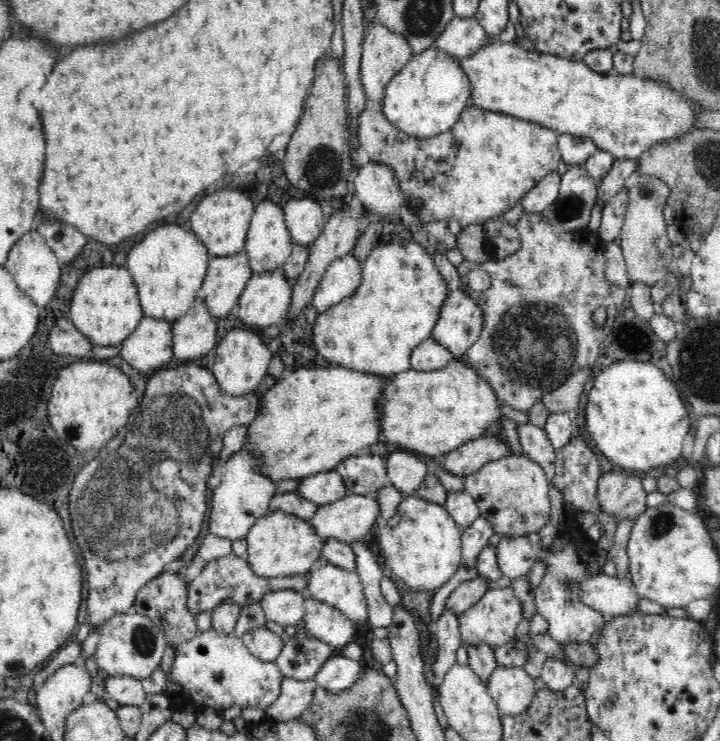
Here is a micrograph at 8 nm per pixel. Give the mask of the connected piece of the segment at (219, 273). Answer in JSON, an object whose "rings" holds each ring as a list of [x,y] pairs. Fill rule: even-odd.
{"rings":[[[244,251],[230,256],[210,257],[206,278],[198,296],[207,306],[207,312],[216,319],[234,312],[239,294],[252,278]]]}

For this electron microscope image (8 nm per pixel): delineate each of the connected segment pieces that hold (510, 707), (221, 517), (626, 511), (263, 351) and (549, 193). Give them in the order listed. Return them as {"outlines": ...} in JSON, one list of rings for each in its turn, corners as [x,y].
{"outlines":[[[[496,666],[487,683],[487,692],[501,715],[520,715],[530,707],[537,692],[534,684],[535,679],[523,667]]],[[[236,452],[218,468],[220,486],[212,490],[212,502],[210,502],[210,516],[208,516],[208,532],[224,538],[225,540],[238,540],[245,538],[250,527],[262,516],[266,516],[266,510],[270,501],[276,496],[276,488],[281,484],[272,483],[269,478],[259,478],[253,468],[255,462],[245,454]]],[[[608,471],[597,480],[597,504],[602,512],[614,516],[618,523],[636,518],[646,508],[646,491],[642,487],[642,478],[626,473]]],[[[242,326],[232,329],[222,338],[207,362],[210,362],[209,367],[212,369],[218,389],[223,394],[238,398],[256,392],[258,385],[268,374],[272,357],[273,353],[266,346],[265,340],[255,334],[251,328]]],[[[557,170],[549,172],[522,198],[523,213],[543,213],[559,196],[561,176]]]]}

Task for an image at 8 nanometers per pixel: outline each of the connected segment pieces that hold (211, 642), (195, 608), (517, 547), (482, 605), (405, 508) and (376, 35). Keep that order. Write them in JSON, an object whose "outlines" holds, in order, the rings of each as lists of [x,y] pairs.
{"outlines":[[[[213,628],[204,632],[199,631],[194,638],[178,646],[174,654],[174,663],[168,683],[175,682],[183,689],[183,693],[190,694],[193,701],[192,707],[197,713],[207,708],[226,710],[233,706],[240,707],[240,709],[256,707],[266,710],[280,696],[280,690],[282,690],[280,684],[282,684],[282,679],[286,678],[280,673],[275,662],[266,663],[256,658],[243,644],[243,637],[236,637],[234,633],[216,632]]],[[[232,552],[205,564],[202,572],[187,584],[187,601],[185,604],[192,614],[197,615],[200,612],[211,612],[223,601],[231,601],[233,604],[243,607],[247,604],[258,604],[261,598],[269,592],[292,589],[306,594],[306,588],[307,579],[302,574],[276,578],[255,576],[247,561]]],[[[504,536],[495,546],[495,551],[500,570],[512,580],[528,573],[532,564],[538,560],[538,552],[530,545],[527,536]]],[[[512,587],[488,589],[470,608],[458,614],[458,633],[467,646],[487,644],[495,648],[514,638],[522,619],[522,605]]],[[[418,496],[402,499],[386,528],[380,530],[380,548],[392,577],[402,578],[410,588],[435,591],[452,578],[461,564],[462,529],[444,505]]],[[[380,21],[374,22],[365,29],[361,54],[361,84],[365,96],[377,102],[382,99],[387,82],[413,57],[412,47],[402,33],[388,29]]]]}

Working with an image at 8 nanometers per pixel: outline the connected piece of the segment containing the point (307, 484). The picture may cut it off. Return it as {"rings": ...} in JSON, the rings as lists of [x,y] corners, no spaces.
{"rings":[[[335,470],[319,472],[304,477],[301,481],[302,484],[294,492],[318,506],[334,502],[349,493],[342,477]]]}

